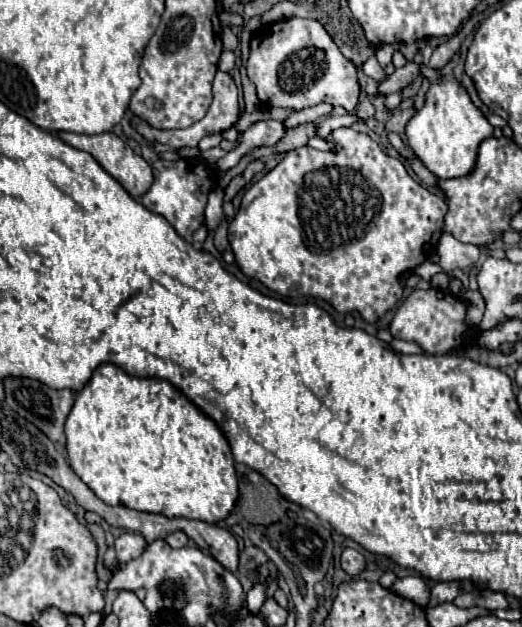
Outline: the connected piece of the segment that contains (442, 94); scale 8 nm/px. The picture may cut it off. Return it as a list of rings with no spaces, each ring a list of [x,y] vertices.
[[[428,70],[424,76],[430,78],[432,86],[426,94],[424,108],[420,108],[406,126],[408,146],[422,160],[422,164],[440,180],[468,176],[476,166],[480,142],[492,136],[494,128],[484,118],[484,114],[470,102],[466,90],[456,80],[440,80],[440,74],[436,70]]]

